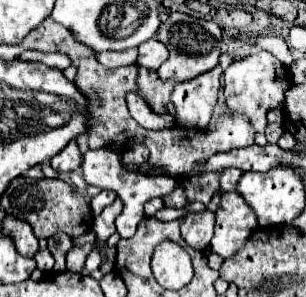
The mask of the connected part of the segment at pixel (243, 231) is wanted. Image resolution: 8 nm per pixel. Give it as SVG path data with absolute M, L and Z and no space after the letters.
M222 188L216 192L220 194L220 206L214 212L216 226L210 246L212 252L220 254L222 258L230 258L238 246L244 246L244 240L256 228L256 216L236 192L224 192Z

